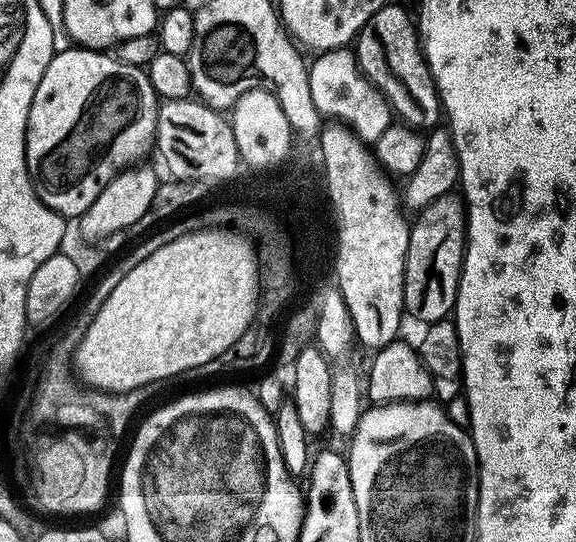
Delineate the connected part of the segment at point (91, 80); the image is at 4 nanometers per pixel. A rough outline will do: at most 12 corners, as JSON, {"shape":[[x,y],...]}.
{"shape":[[50,59],[28,112],[40,202],[79,219],[153,152],[147,72]]}

